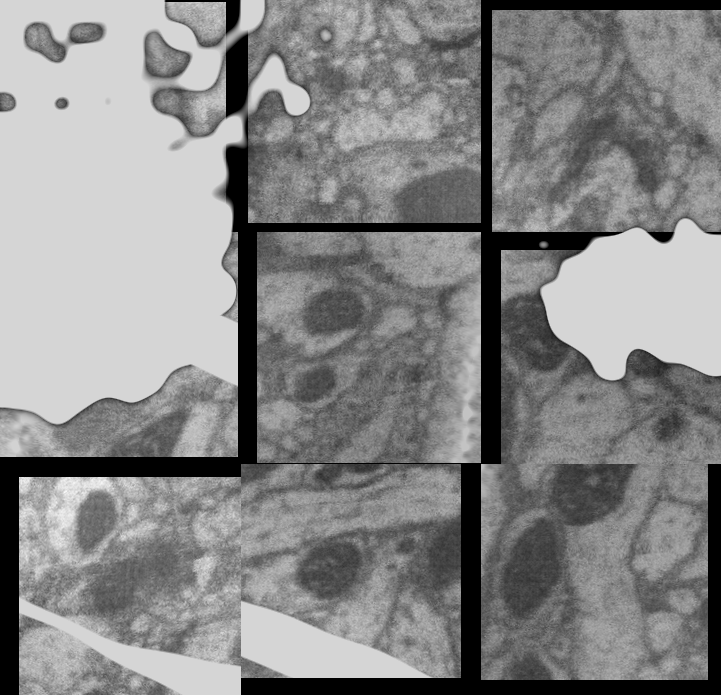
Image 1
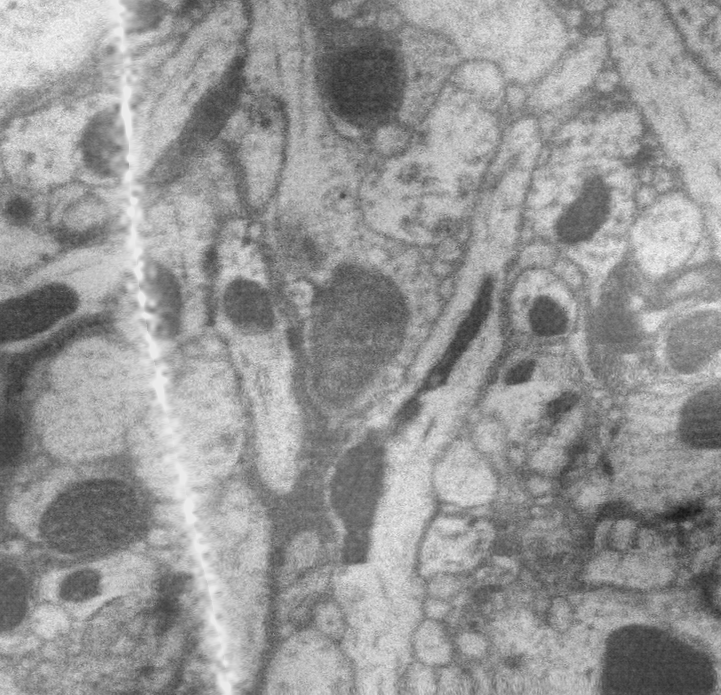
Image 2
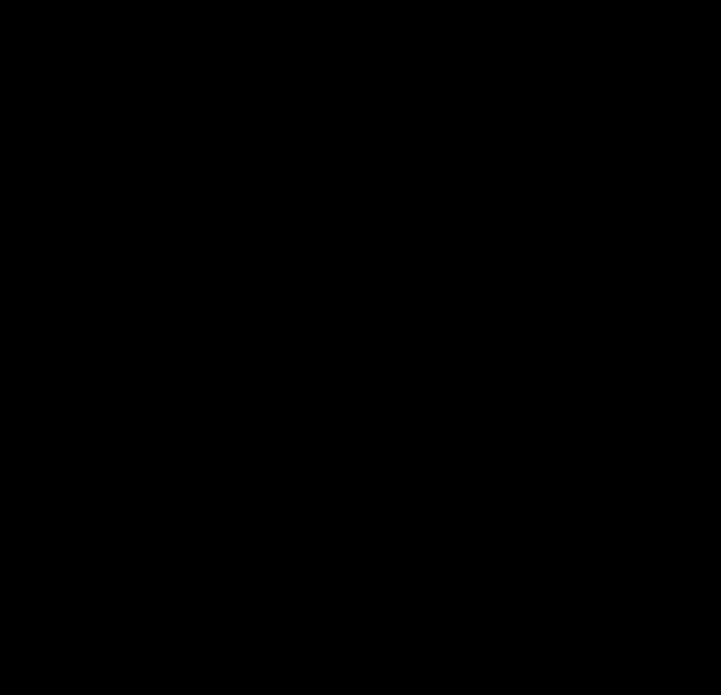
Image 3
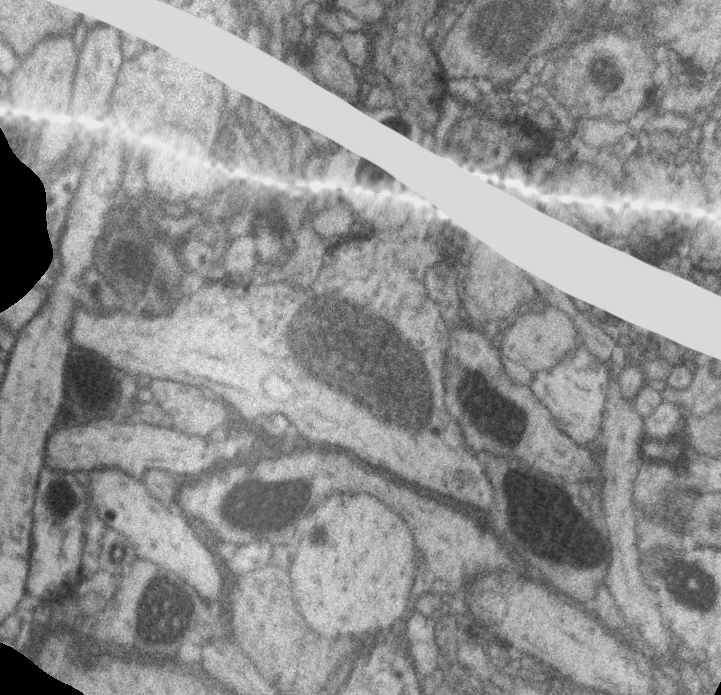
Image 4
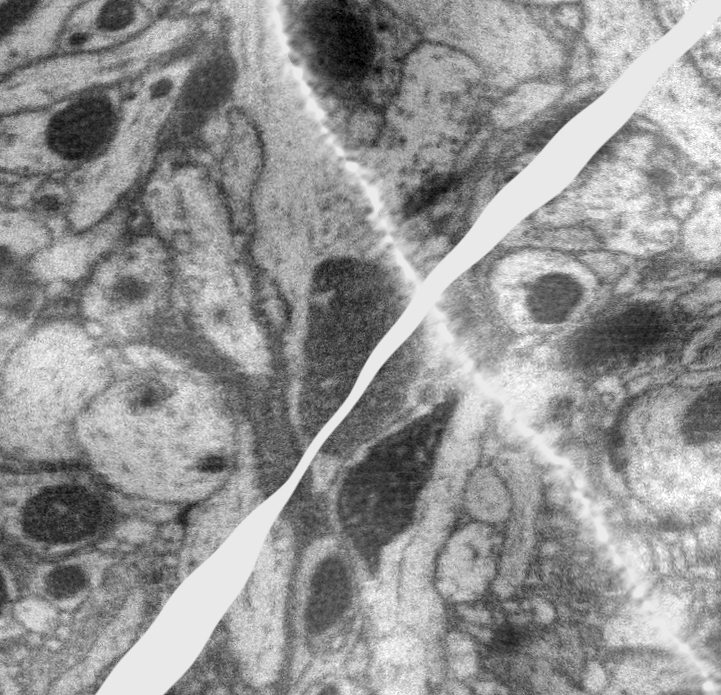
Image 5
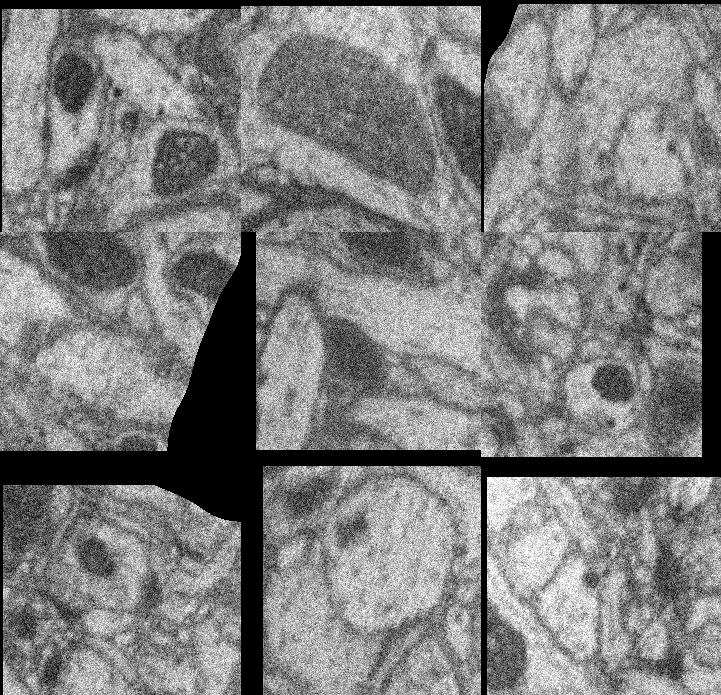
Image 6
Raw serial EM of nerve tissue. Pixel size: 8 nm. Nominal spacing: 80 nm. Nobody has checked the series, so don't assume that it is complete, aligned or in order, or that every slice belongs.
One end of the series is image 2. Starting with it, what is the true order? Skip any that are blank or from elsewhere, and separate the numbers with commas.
2, 5, 1, 6, 4

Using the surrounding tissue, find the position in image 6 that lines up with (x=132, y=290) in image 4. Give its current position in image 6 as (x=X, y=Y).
(x=387, y=265)

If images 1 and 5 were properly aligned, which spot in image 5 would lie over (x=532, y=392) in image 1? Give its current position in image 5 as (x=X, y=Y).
(x=2, y=342)

